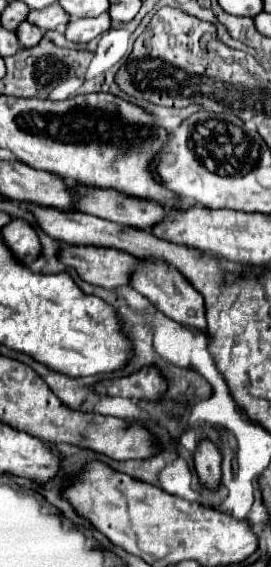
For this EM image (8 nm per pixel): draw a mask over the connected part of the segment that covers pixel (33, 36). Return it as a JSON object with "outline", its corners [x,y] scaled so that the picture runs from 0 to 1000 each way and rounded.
{"outline":[[[85,37],[85,41],[70,41],[70,48],[63,48],[63,69],[70,69],[70,79],[77,83],[122,83],[129,76],[144,76],[144,69],[151,69],[151,55],[144,55],[144,48],[129,48],[129,44],[114,44],[114,41],[100,41],[100,37]]]}

